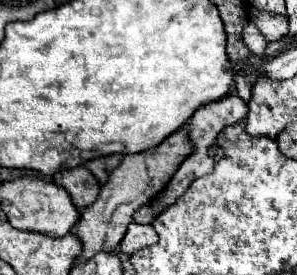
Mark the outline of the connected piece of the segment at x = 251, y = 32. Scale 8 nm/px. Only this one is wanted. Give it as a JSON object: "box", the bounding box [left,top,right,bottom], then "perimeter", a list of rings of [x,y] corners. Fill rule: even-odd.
{"box":[242,22,266,52],"perimeter":[[[250,22],[250,24],[246,24],[246,30],[244,30],[244,34],[242,34],[242,38],[244,38],[244,44],[250,48],[250,52],[264,52],[266,50],[266,38],[258,32],[258,28]]]}

